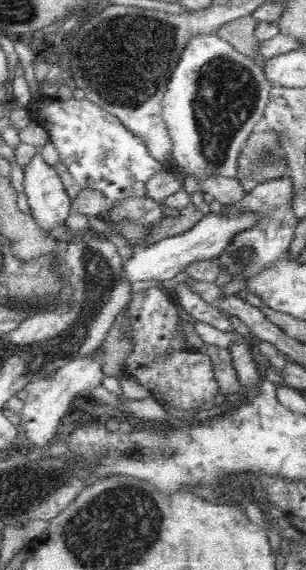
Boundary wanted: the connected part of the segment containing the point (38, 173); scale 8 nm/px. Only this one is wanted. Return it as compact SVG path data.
M42 150L34 153L30 164L23 168L24 191L30 206L31 215L38 226L49 231L59 224L64 224L66 217L72 213L71 198L64 188L58 172L42 158Z

